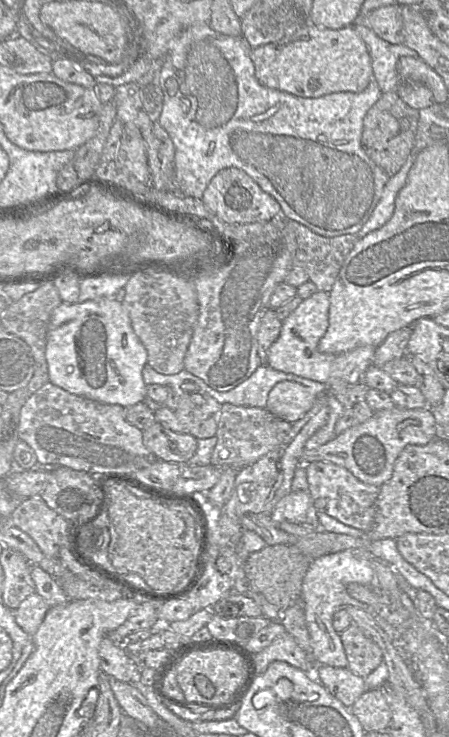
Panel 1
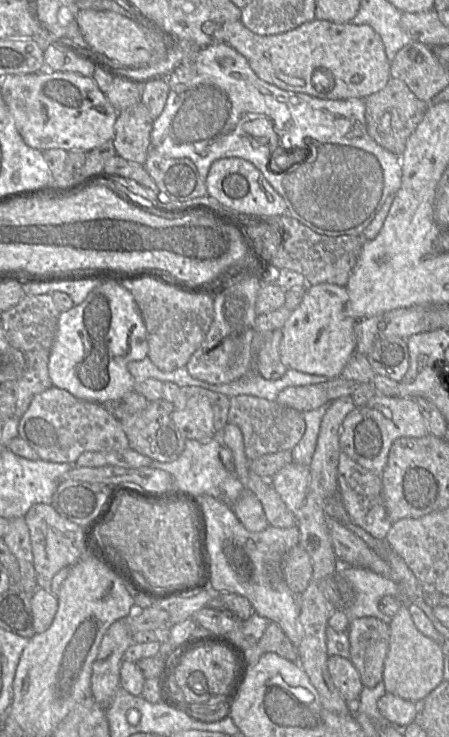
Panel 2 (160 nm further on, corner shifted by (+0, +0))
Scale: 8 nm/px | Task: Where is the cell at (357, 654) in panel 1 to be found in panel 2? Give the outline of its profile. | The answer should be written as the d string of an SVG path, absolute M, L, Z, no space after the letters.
M364 616L351 619L347 631L350 661L357 669L363 686L374 687L383 680L389 648L389 625L378 618Z

